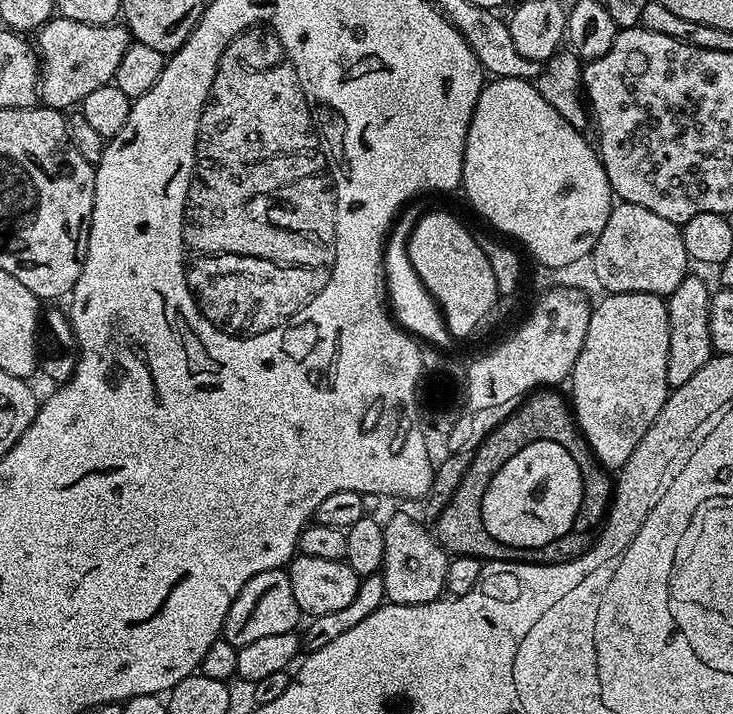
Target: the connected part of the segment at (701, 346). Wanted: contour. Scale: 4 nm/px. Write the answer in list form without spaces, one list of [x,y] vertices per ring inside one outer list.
[[[689,274],[684,277],[678,287],[667,297],[668,306],[668,329],[670,330],[670,350],[666,358],[666,378],[668,379],[669,389],[677,388],[687,382],[689,378],[694,378],[694,374],[698,374],[698,370],[702,370],[702,366],[706,366],[706,362],[711,360],[714,355],[712,339],[710,338],[710,318],[708,311],[712,305],[713,293],[708,292],[708,288],[704,285],[704,280],[695,274]]]

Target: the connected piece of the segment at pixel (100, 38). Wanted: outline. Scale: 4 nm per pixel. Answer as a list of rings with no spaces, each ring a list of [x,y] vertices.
[[[53,15],[34,33],[34,47],[40,62],[39,103],[61,110],[72,110],[83,104],[86,94],[115,81],[118,62],[133,42],[132,33],[123,23],[91,24]]]

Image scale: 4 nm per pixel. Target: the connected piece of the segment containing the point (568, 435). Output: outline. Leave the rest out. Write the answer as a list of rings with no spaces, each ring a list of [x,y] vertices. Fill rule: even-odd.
[[[537,390],[531,393],[519,407],[512,410],[517,412],[510,413],[508,420],[502,421],[480,445],[475,445],[470,466],[466,466],[466,474],[462,474],[462,482],[458,482],[458,490],[454,490],[450,502],[434,522],[434,535],[445,552],[452,556],[473,556],[481,562],[505,559],[504,545],[488,533],[482,522],[482,498],[486,494],[486,486],[490,486],[490,478],[494,478],[494,474],[502,470],[502,466],[506,466],[506,462],[510,462],[510,458],[514,458],[514,454],[522,450],[522,446],[530,446],[530,442],[535,440],[549,440],[558,442],[558,446],[566,446],[566,450],[570,450],[570,458],[578,462],[584,493],[580,515],[576,517],[574,525],[575,531],[588,532],[592,527],[595,529],[603,525],[608,515],[608,506],[612,503],[613,477],[609,469],[601,464],[581,432],[569,401],[565,397],[563,400],[556,392],[559,391]]]

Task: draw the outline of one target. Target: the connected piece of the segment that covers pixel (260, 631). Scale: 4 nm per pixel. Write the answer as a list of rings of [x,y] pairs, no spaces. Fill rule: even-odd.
[[[284,568],[262,570],[262,574],[254,574],[242,590],[238,590],[238,598],[230,606],[224,623],[223,639],[229,640],[236,648],[255,642],[258,638],[267,638],[269,634],[286,634],[293,631],[296,623],[302,619],[298,602],[294,602],[294,590],[290,590],[290,578]]]

